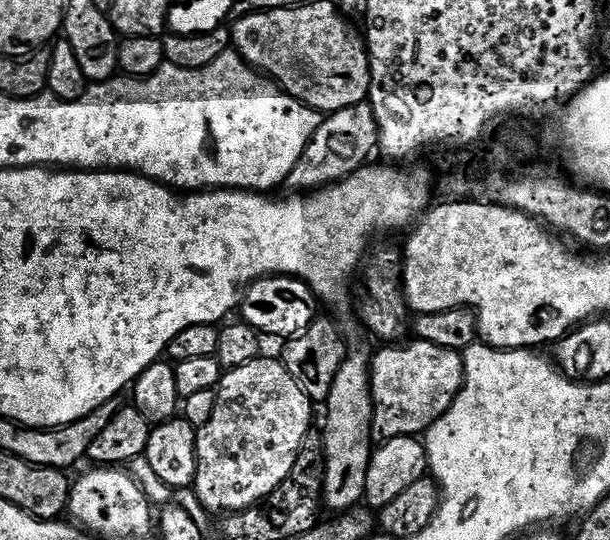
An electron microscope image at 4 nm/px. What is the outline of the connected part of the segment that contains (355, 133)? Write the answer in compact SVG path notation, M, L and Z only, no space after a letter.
M368 103L356 107L344 107L344 111L329 114L320 123L316 135L304 147L304 155L292 167L286 177L285 188L290 191L313 191L328 185L336 185L357 169L363 168L366 161L379 148L378 124L376 115Z

